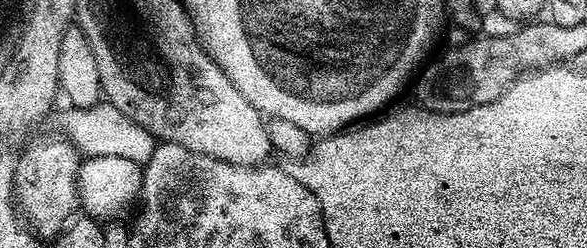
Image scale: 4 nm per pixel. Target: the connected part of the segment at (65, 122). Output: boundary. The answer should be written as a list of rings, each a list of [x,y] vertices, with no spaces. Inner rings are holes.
[[[101,100],[96,106],[85,109],[67,110],[61,118],[60,133],[77,149],[77,153],[85,158],[113,156],[119,160],[144,164],[151,160],[158,148],[158,139],[148,134],[139,124],[135,124],[131,116],[123,116],[123,112],[119,112],[119,108],[115,108],[107,100]]]

